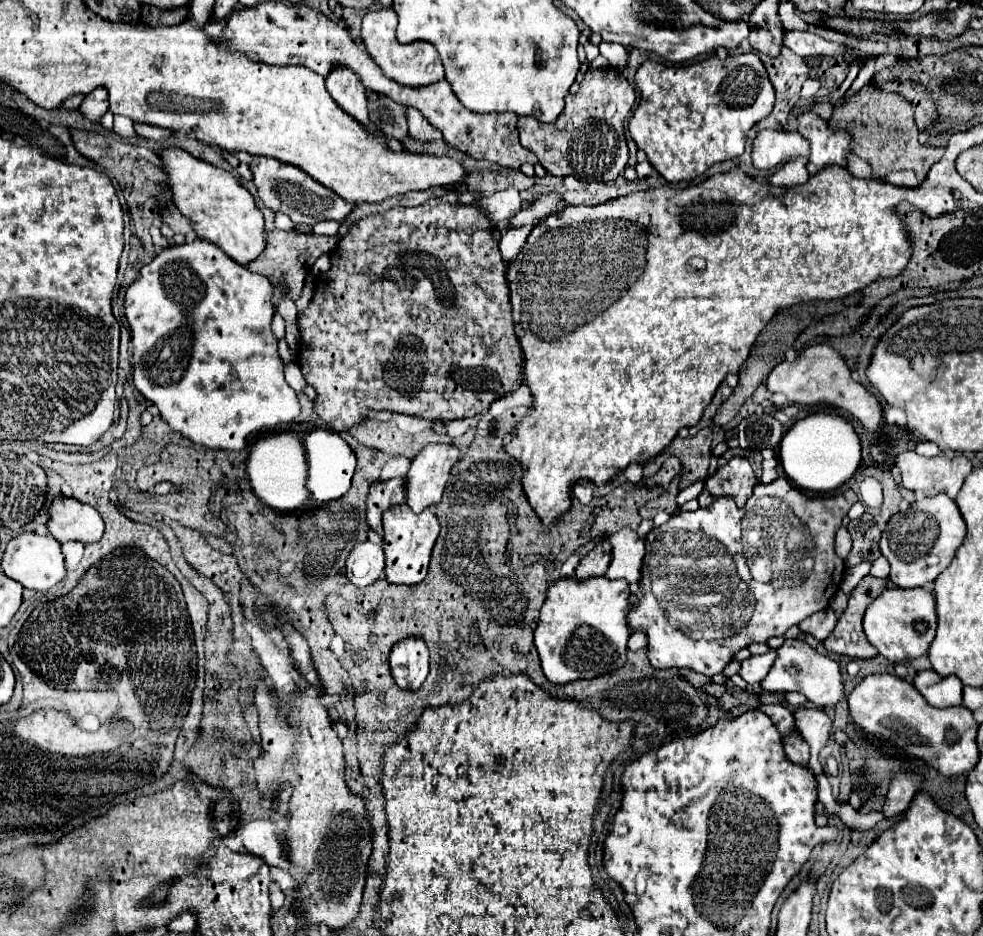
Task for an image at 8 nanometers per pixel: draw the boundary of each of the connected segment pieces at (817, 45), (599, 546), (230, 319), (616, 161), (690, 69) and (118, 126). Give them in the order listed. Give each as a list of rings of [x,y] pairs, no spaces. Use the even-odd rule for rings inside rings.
[[[785,31],[783,33],[783,45],[793,49],[801,57],[809,55],[835,55],[843,53],[847,45],[825,41],[823,37],[811,33],[811,31]]]
[[[607,541],[595,543],[595,547],[579,561],[579,565],[575,569],[575,577],[579,577],[579,579],[601,577],[601,575],[605,575],[609,563],[611,563],[611,549],[609,549]]]
[[[195,239],[193,243],[185,243],[185,245],[167,247],[151,263],[147,263],[141,269],[141,277],[125,293],[125,317],[131,327],[131,343],[133,343],[133,383],[143,393],[145,399],[153,401],[163,421],[167,421],[173,431],[179,431],[189,441],[209,447],[209,449],[241,451],[245,449],[247,437],[251,433],[271,431],[275,427],[291,423],[299,415],[299,401],[297,401],[295,391],[289,387],[289,383],[283,377],[283,361],[277,353],[277,337],[271,331],[271,319],[275,313],[271,297],[273,297],[273,283],[267,277],[251,273],[247,267],[235,263],[223,251],[219,251],[219,247],[215,247],[213,243],[201,241],[201,239]]]
[[[613,67],[591,69],[579,83],[579,91],[565,97],[565,109],[555,119],[553,127],[543,127],[543,123],[531,117],[519,117],[519,141],[539,157],[539,163],[551,175],[573,175],[581,181],[599,183],[615,181],[629,159],[623,127],[635,105],[637,95],[633,93],[635,89],[631,89],[621,71]]]
[[[755,53],[679,66],[647,60],[637,69],[635,85],[641,99],[629,119],[629,133],[669,183],[691,181],[713,163],[741,157],[747,131],[767,117],[775,103],[767,69]]]
[[[115,115],[113,129],[115,130],[115,133],[123,137],[136,136],[134,122],[128,117]]]

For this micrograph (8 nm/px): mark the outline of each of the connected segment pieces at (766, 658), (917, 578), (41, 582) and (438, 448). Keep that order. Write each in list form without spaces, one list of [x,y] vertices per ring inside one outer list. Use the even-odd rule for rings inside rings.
[[[771,649],[769,653],[765,655],[751,655],[749,659],[745,659],[741,663],[741,671],[739,675],[747,681],[747,683],[761,683],[765,679],[765,675],[769,673],[771,665],[775,663],[775,657],[777,657],[777,651]]]
[[[939,493],[917,499],[909,505],[909,509],[895,513],[881,535],[879,549],[881,555],[891,563],[889,579],[897,587],[923,587],[923,583],[937,579],[937,575],[949,567],[963,539],[965,521],[957,503],[949,499],[947,493]]]
[[[21,533],[7,543],[3,559],[1,559],[1,569],[7,577],[19,581],[25,589],[47,591],[65,577],[61,543],[57,539],[53,539],[51,535],[41,537],[41,535],[35,535],[35,533]]]
[[[427,445],[405,473],[405,497],[413,513],[437,505],[441,501],[451,467],[459,461],[455,445]]]

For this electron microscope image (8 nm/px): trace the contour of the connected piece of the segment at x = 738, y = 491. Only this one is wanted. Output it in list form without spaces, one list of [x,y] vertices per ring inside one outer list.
[[[733,457],[711,477],[711,483],[709,479],[705,481],[705,487],[697,497],[697,501],[701,507],[707,507],[709,499],[715,499],[719,495],[729,495],[739,507],[743,507],[751,497],[755,485],[757,479],[749,461],[745,457]]]

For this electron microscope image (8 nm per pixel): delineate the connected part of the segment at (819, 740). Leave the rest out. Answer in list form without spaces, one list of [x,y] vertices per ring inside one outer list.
[[[805,707],[805,709],[797,709],[795,713],[795,725],[801,731],[801,735],[807,739],[809,747],[811,747],[811,759],[809,759],[809,767],[813,769],[813,773],[817,777],[825,777],[823,773],[823,765],[819,763],[817,755],[819,751],[827,745],[831,733],[833,733],[833,721],[815,707]]]

